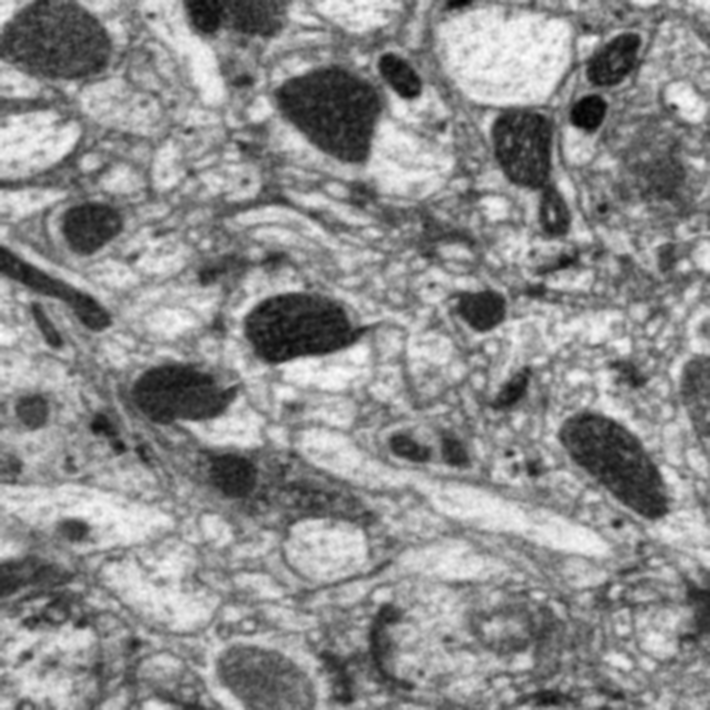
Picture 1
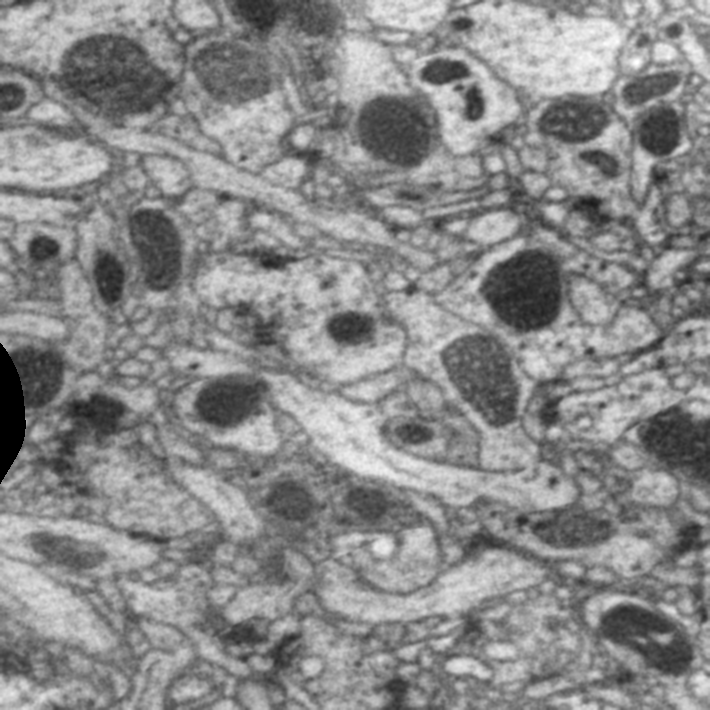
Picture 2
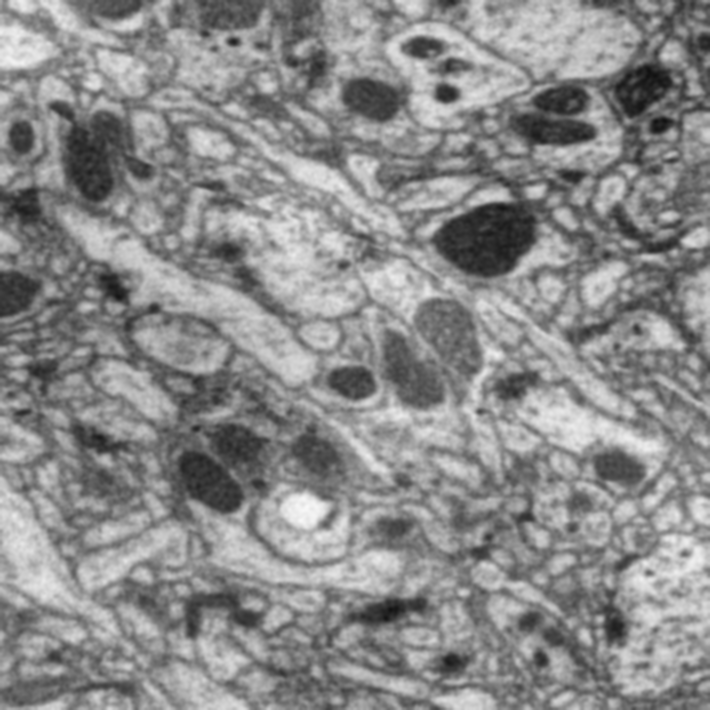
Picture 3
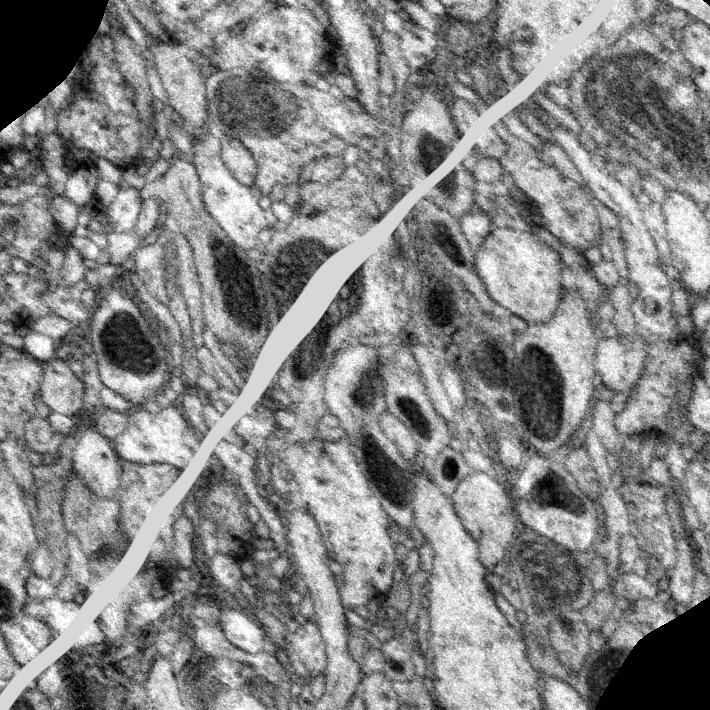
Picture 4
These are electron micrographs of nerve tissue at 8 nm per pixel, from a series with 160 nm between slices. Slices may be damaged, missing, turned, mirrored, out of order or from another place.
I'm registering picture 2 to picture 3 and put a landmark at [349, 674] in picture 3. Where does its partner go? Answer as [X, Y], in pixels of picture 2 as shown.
[446, 698]

